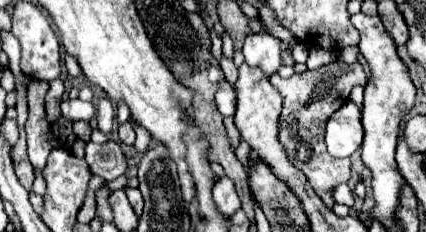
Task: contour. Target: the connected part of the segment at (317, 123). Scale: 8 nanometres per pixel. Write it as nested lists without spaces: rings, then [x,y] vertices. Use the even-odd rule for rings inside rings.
[[[336,60],[318,70],[306,70],[302,74],[294,74],[288,80],[280,78],[278,74],[272,74],[270,82],[284,98],[284,110],[280,116],[280,138],[286,148],[286,154],[290,162],[306,174],[308,182],[318,192],[318,196],[322,196],[326,206],[332,208],[334,188],[350,180],[350,160],[336,160],[328,154],[324,144],[324,128],[328,118],[342,104],[346,104],[350,90],[358,84],[366,86],[366,74],[358,62],[346,64],[342,60]]]

